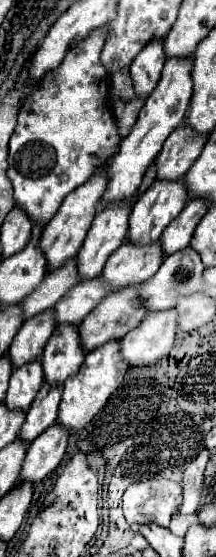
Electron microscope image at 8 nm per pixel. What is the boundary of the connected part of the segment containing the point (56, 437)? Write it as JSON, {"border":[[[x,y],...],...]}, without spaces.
{"border":[[[51,425],[29,447],[23,467],[19,471],[19,483],[41,483],[61,463],[67,447],[69,433],[59,425]]]}

